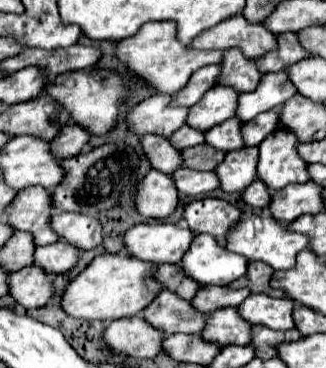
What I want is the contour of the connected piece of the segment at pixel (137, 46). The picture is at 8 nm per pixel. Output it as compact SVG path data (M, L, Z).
M147 22L133 38L125 38L117 44L117 56L135 74L145 78L157 92L175 94L191 78L191 74L207 64L221 64L223 50L195 50L177 40L177 24L167 22Z

